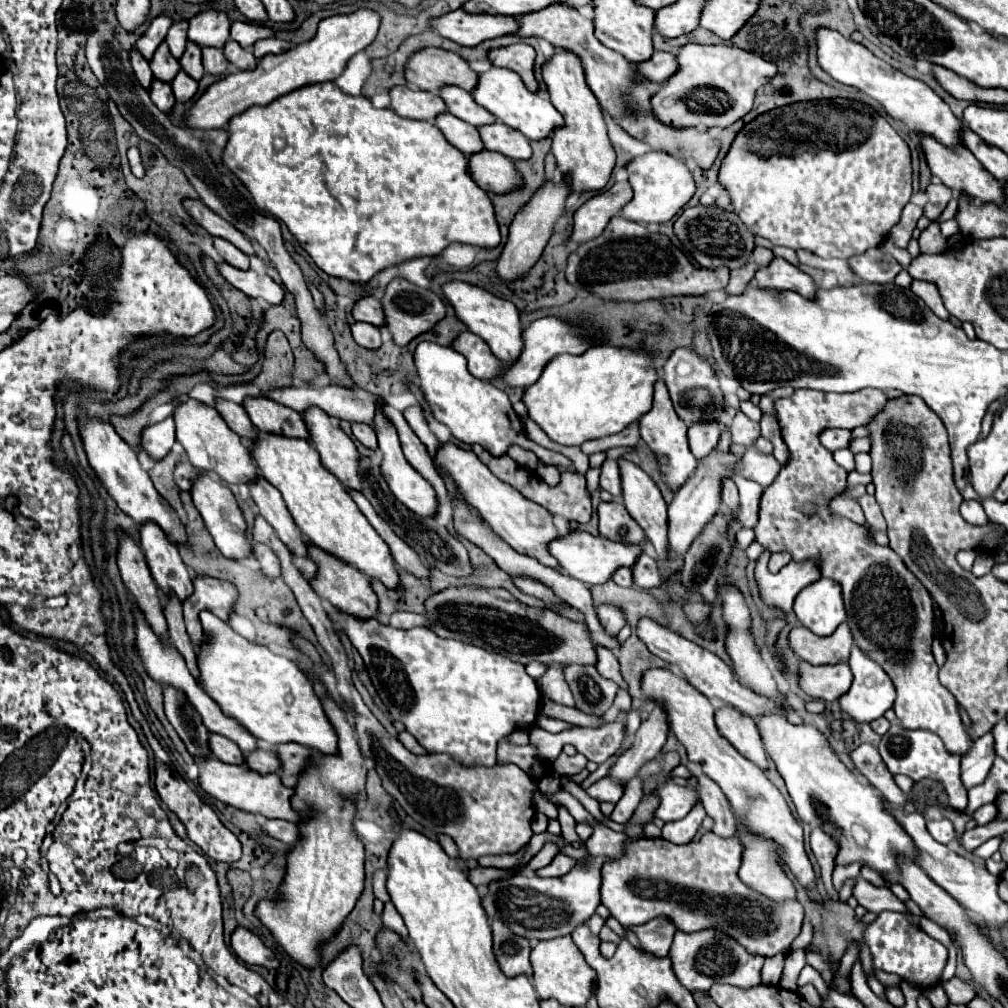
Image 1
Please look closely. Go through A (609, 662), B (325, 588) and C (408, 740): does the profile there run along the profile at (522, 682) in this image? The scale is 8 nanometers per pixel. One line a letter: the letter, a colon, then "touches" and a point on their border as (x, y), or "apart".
A: apart
B: touches (356, 617)
C: touches (417, 740)

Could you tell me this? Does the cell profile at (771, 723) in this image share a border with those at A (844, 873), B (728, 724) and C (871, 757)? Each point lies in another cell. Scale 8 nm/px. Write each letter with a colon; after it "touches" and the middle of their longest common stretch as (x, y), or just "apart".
A: touches (851, 862)
B: touches (762, 740)
C: touches (874, 788)

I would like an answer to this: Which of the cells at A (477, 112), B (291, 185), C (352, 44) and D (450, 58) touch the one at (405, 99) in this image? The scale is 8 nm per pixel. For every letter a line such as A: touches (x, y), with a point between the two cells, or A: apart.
A: touches (444, 101)
B: touches (409, 118)
C: apart
D: touches (422, 90)

